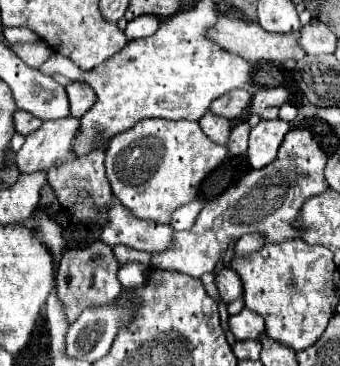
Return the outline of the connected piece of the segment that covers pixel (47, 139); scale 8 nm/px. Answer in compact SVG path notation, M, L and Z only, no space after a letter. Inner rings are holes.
M75 117L57 119L57 121L45 121L37 131L27 135L25 145L21 151L17 151L17 167L21 173L33 173L33 171L47 171L49 185L57 193L61 205L71 213L75 221L87 221L87 223L99 223L105 225L105 209L111 201L111 185L105 177L105 145L93 149L89 155L75 159L71 155L73 137L77 133L79 121Z

